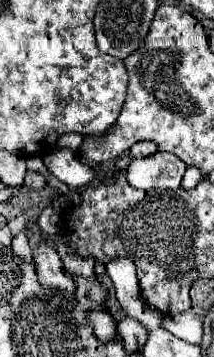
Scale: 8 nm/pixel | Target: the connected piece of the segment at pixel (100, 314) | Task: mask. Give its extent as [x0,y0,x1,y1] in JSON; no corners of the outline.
[91,311,115,341]

